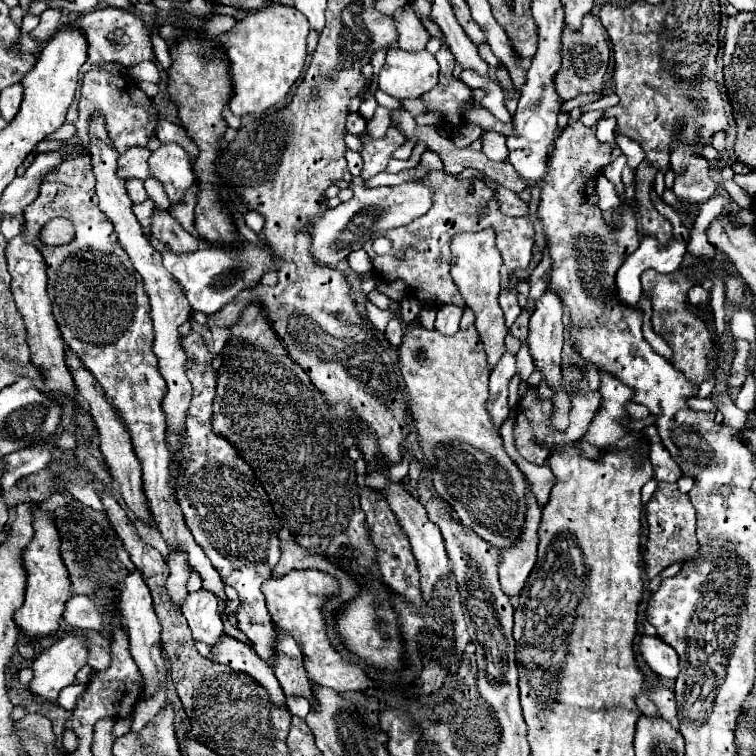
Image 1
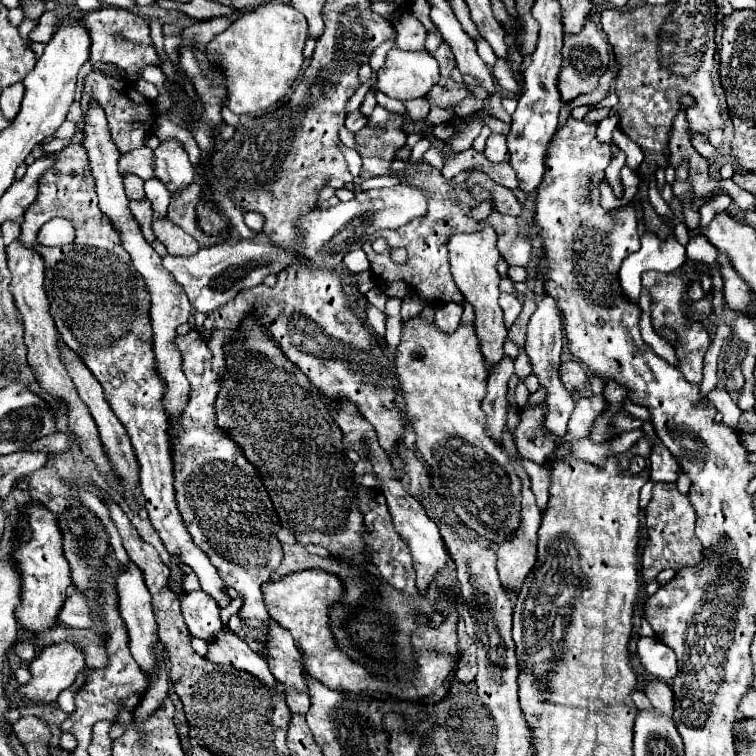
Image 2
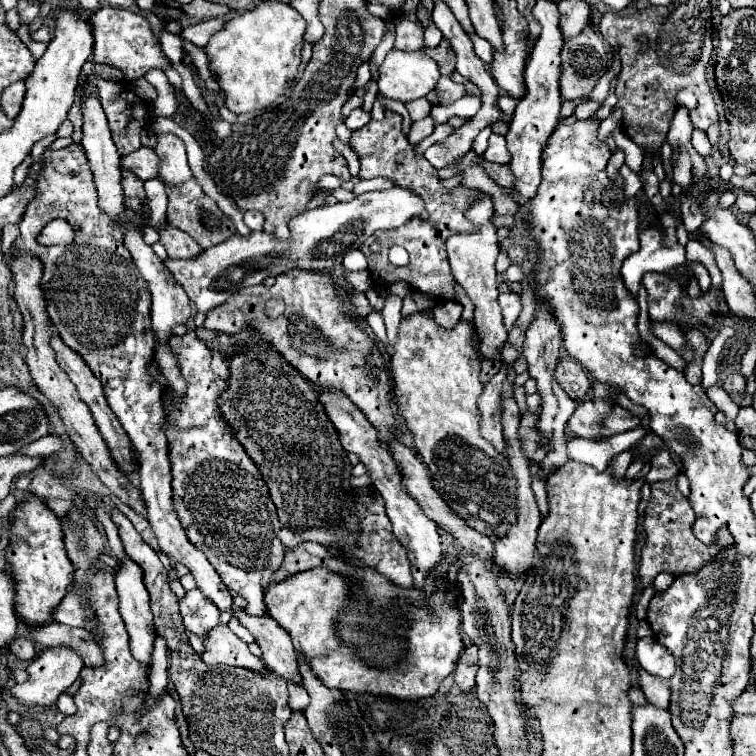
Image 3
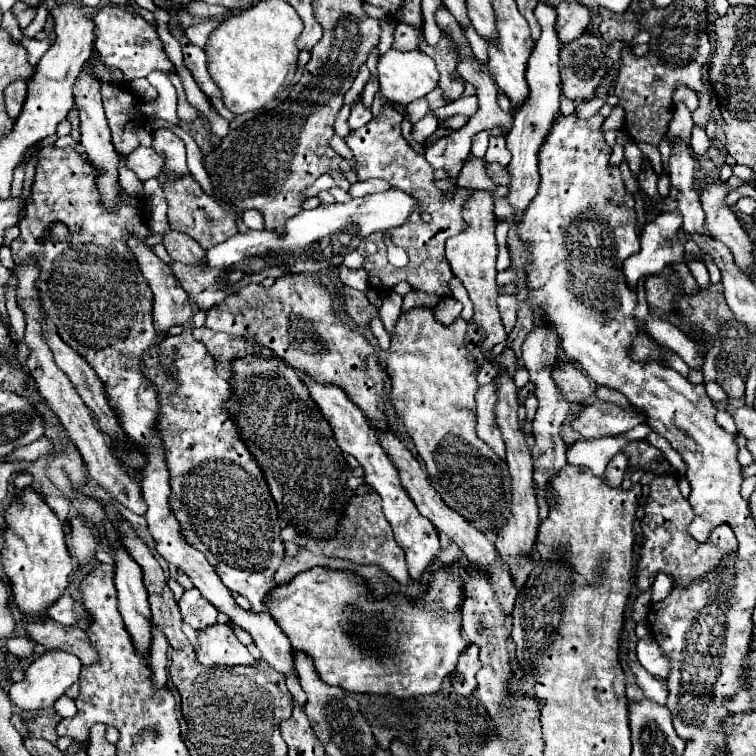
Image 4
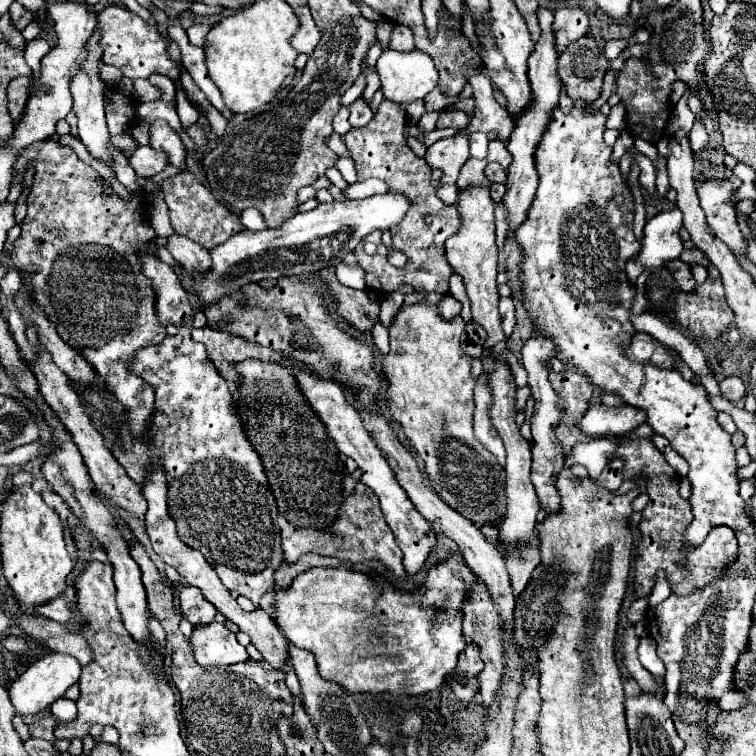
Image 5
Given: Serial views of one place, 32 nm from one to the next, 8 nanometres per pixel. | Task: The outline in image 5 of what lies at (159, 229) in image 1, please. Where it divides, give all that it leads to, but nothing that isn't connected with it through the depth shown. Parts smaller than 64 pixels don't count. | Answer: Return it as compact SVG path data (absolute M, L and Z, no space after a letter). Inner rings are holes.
M172 234L166 240L168 240L168 244L166 244L168 252L174 256L176 262L186 266L188 270L202 274L204 270L210 268L210 256L208 256L206 248L198 246L196 242L192 242L190 238L184 238L180 234Z

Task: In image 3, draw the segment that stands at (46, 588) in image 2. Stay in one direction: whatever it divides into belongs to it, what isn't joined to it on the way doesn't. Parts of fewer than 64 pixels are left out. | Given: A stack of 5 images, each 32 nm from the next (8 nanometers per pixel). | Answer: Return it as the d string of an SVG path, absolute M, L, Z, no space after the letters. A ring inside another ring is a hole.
M28 496L26 502L14 510L14 522L10 528L10 550L6 554L6 566L16 574L16 614L30 626L46 626L54 622L54 612L72 584L72 564L66 556L62 542L62 528L58 516L36 496Z

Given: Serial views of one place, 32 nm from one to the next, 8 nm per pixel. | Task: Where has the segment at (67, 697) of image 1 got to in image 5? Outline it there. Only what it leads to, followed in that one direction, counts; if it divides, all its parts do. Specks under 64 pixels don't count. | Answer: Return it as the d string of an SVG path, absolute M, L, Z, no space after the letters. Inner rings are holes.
M60 698L52 704L52 714L60 720L60 722L66 722L66 720L74 720L76 716L76 704L68 698Z

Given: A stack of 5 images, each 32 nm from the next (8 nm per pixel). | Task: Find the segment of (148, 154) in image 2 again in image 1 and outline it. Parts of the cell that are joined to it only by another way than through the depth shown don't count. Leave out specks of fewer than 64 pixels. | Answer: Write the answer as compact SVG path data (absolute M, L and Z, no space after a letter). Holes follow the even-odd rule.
M130 146L124 154L118 156L116 176L122 180L130 180L130 178L146 180L150 176L148 156L150 156L150 150L146 146Z

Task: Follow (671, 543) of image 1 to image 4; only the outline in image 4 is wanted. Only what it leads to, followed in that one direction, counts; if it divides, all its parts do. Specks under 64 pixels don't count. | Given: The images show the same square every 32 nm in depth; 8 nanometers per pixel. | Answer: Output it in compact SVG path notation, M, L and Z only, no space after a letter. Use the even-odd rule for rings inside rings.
M660 476L650 482L650 496L648 504L644 508L642 518L642 532L644 532L644 544L640 548L640 560L636 570L636 586L640 592L648 590L656 578L658 572L664 572L672 578L672 582L688 584L690 580L700 578L706 570L720 564L720 558L724 554L736 550L736 538L728 526L718 526L716 536L700 544L688 534L688 524L692 524L694 512L690 508L690 502L680 494L676 476Z

